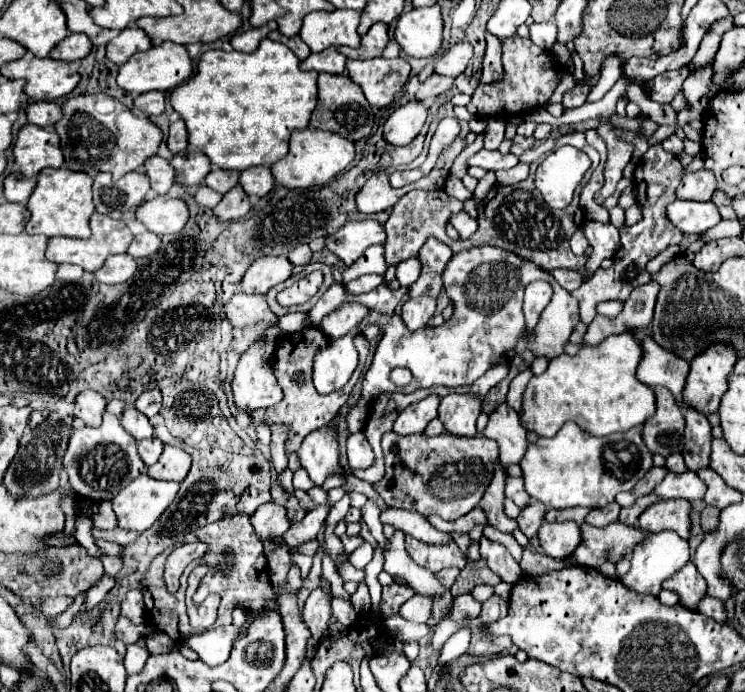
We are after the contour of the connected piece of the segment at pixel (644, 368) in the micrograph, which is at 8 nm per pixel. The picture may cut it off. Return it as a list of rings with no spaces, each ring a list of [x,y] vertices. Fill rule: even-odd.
[[[652,339],[642,341],[644,357],[638,365],[638,379],[650,387],[666,387],[672,391],[676,399],[682,397],[686,377],[690,373],[690,365],[686,361],[680,361],[674,353],[668,353],[666,349],[660,349]]]

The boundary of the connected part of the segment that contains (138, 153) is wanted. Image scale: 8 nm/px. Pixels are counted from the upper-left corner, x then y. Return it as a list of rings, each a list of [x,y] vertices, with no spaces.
[[[104,93],[72,97],[62,103],[62,109],[64,117],[56,123],[56,133],[60,135],[66,167],[72,171],[84,171],[90,177],[106,171],[118,181],[126,173],[138,171],[146,159],[156,155],[164,137],[160,127],[148,117],[138,117],[120,101]]]

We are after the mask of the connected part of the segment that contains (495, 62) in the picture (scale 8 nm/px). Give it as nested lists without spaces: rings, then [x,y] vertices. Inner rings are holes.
[[[490,33],[486,35],[488,47],[486,47],[486,57],[484,57],[484,71],[482,71],[482,83],[496,83],[504,79],[504,65],[502,65],[502,45],[498,37],[492,37]]]

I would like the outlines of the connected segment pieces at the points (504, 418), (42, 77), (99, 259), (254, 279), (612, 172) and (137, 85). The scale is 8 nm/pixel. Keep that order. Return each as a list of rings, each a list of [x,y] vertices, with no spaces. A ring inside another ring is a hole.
[[[502,403],[500,407],[496,407],[490,413],[488,425],[482,431],[482,435],[498,441],[500,445],[500,465],[506,473],[508,465],[520,463],[520,457],[524,455],[526,447],[528,447],[528,431],[522,427],[520,417],[514,409],[510,409],[506,403]]]
[[[52,57],[12,61],[2,67],[2,75],[8,79],[24,79],[24,91],[34,101],[62,99],[80,83],[80,73],[72,67],[72,63],[56,61]]]
[[[94,213],[90,217],[90,227],[92,227],[92,235],[90,239],[64,239],[64,237],[52,237],[48,241],[48,259],[52,259],[54,263],[74,263],[80,265],[84,271],[98,271],[104,261],[110,255],[118,255],[118,253],[126,253],[128,245],[132,243],[134,235],[130,233],[130,229],[124,225],[124,221],[114,221],[106,215]]]
[[[260,257],[254,261],[242,277],[240,289],[244,293],[266,295],[274,285],[286,281],[292,275],[294,265],[286,257]]]
[[[600,123],[596,127],[596,131],[606,141],[606,147],[608,147],[608,159],[606,159],[606,167],[604,167],[606,183],[594,195],[594,201],[598,205],[602,205],[616,191],[616,183],[622,179],[622,171],[624,171],[624,167],[628,165],[628,161],[632,157],[632,147],[624,141],[618,141],[616,135],[614,135],[614,127],[610,127],[608,123]]]
[[[164,41],[162,45],[158,45],[150,51],[134,53],[132,59],[128,59],[128,63],[120,67],[118,85],[132,95],[140,95],[140,93],[146,93],[146,91],[152,91],[152,89],[154,91],[174,89],[180,83],[188,81],[190,75],[192,75],[192,59],[190,59],[186,47],[172,43],[172,41]]]

